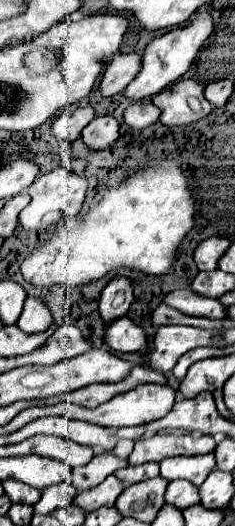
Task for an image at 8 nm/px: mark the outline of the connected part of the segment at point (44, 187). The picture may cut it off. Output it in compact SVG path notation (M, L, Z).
M55 168L47 174L41 174L31 186L29 186L29 196L31 202L21 210L19 222L25 230L43 230L47 226L57 224L61 218L75 218L83 206L87 192L87 180L69 168Z

